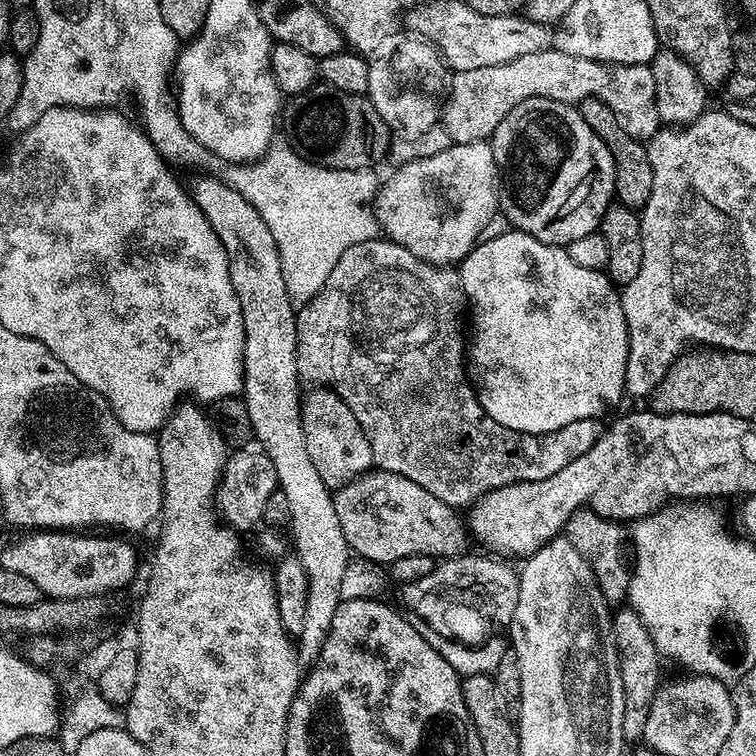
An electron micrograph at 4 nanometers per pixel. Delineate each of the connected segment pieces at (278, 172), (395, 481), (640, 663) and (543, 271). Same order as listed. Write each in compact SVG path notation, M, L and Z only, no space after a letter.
M273 142L269 144L267 153L261 156L259 160L254 160L250 164L234 164L225 167L225 169L225 172L222 172L224 181L232 188L236 188L238 194L242 194L242 198L246 198L246 202L250 202L250 206L254 206L254 210L258 210L258 214L262 214L262 222L266 222L266 226L270 226L270 234L274 234L274 242L278 246L278 254L282 262L286 290L290 294L293 305L303 306L309 304L310 301L317 296L322 290L326 278L330 278L330 270L334 270L335 264L338 263L338 258L342 258L342 254L346 249L350 246L354 246L358 242L377 239L377 237L381 235L380 223L376 220L376 210L374 207L376 203L376 190L378 187L378 176L376 180L375 171L362 168L358 170L334 170L333 168L323 168L322 166L311 164L310 161L301 158L287 142Z
M364 472L335 489L334 499L342 534L346 534L349 549L359 559L390 566L406 554L447 558L469 551L470 533L461 513L397 472Z
M630 606L621 607L612 617L612 636L616 639L616 653L618 654L618 666L622 674L622 694L624 705L622 706L622 734L625 741L643 741L643 730L646 728L646 718L656 692L662 685L660 678L660 663L662 657L654 646L646 626L642 626L642 618Z
M515 230L506 231L498 238L481 239L472 253L460 261L458 271L467 303L476 304L477 308L477 312L473 316L471 313L470 316L470 372L474 377L476 396L480 400L482 410L490 418L494 418L498 426L506 426L510 430L525 432L531 436L541 436L547 432L562 430L570 426L570 422L578 422L582 418L595 420L603 417L602 414L607 408L612 408L620 399L625 399L624 379L628 357L626 318L617 285L613 284L604 272L585 270L584 267L578 266L578 262L570 258L567 247L547 244L530 234Z

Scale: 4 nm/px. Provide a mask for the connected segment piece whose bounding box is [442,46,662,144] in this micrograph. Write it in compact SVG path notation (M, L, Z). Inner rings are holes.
M550 46L546 51L538 54L522 54L505 64L498 66L481 66L479 70L466 70L455 73L451 77L450 87L447 89L446 103L442 109L442 123L450 134L454 144L473 144L479 140L488 140L494 134L498 122L518 106L526 98L550 98L563 104L579 105L587 96L598 98L618 114L622 122L622 130L641 142L651 140L652 135L659 132L662 121L656 109L656 91L654 90L654 74L646 64L604 64L601 60L587 60L578 58L574 54L556 51Z

